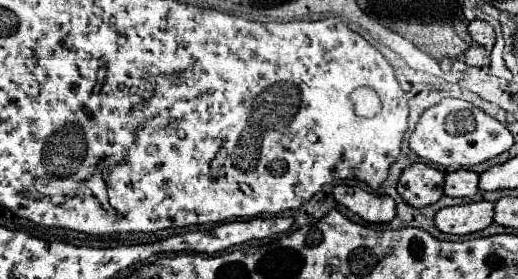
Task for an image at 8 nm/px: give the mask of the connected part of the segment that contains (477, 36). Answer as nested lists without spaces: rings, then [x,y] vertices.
[[[473,20],[469,24],[469,34],[477,44],[483,44],[487,48],[491,48],[495,44],[495,32],[493,32],[491,24],[485,20]]]

